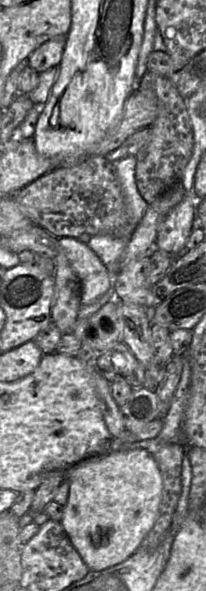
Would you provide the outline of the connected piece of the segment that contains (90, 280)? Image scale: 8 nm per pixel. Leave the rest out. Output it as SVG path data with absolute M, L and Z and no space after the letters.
M72 237L59 238L70 266L81 284L81 305L90 305L113 286L113 277L87 243Z

